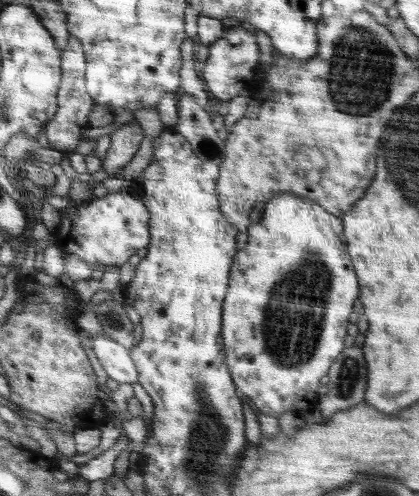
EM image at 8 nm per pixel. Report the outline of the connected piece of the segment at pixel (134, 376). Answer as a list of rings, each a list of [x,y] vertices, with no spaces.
[[[94,335],[91,338],[92,350],[96,354],[108,378],[119,384],[138,383],[138,369],[130,356],[130,349],[124,348],[107,335]]]

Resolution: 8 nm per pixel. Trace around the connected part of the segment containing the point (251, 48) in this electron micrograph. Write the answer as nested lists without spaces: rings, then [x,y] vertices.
[[[241,26],[226,28],[220,39],[209,46],[208,51],[202,72],[207,90],[225,102],[245,94],[244,84],[254,78],[254,68],[259,65],[260,52],[255,35]]]

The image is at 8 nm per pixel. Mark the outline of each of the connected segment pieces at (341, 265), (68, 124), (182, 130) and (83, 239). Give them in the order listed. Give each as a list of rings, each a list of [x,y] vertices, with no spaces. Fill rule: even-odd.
[[[278,193],[266,200],[260,221],[246,230],[246,247],[233,259],[222,310],[224,361],[239,394],[251,400],[261,413],[278,419],[286,410],[303,414],[318,407],[320,380],[344,350],[346,328],[360,286],[342,228],[341,217],[328,213],[316,201],[294,193]]]
[[[72,34],[68,35],[66,47],[62,52],[62,86],[57,92],[57,112],[45,126],[45,133],[50,146],[61,153],[74,153],[76,146],[82,142],[82,132],[90,128],[88,114],[96,106],[94,99],[84,88],[84,66],[88,66],[88,58],[84,58],[85,48],[81,41]]]
[[[190,94],[182,95],[177,106],[176,130],[191,144],[194,154],[202,161],[221,163],[225,157],[225,141],[218,137],[211,124],[211,112],[200,108]]]
[[[106,192],[102,198],[89,201],[70,201],[59,211],[60,223],[53,233],[54,245],[62,252],[78,256],[93,268],[121,266],[131,256],[150,244],[149,212],[145,203],[126,192]]]

